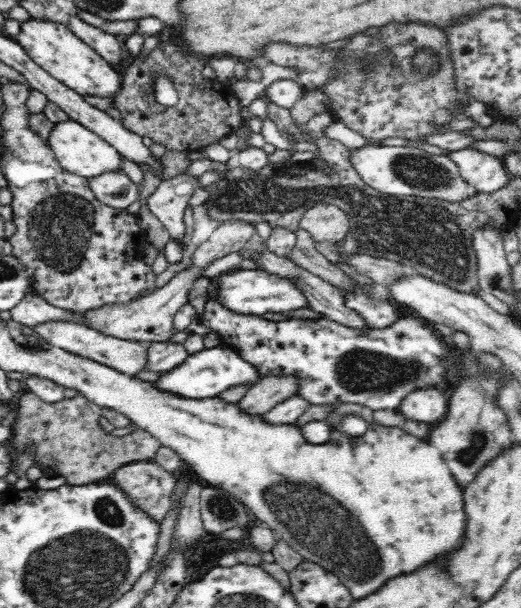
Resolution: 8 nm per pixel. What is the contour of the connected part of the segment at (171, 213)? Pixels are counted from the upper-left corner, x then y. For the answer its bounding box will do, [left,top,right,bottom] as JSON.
[147,173,197,238]

